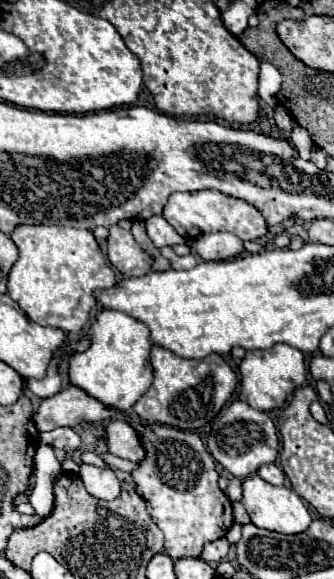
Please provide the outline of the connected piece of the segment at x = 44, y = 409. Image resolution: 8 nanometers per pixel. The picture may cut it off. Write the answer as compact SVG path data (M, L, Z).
M68 386L40 404L34 422L42 432L42 430L54 430L58 426L74 428L80 422L98 422L106 418L128 420L126 412L118 412L118 408L106 408L106 404L94 400L94 396L86 396L82 388Z

